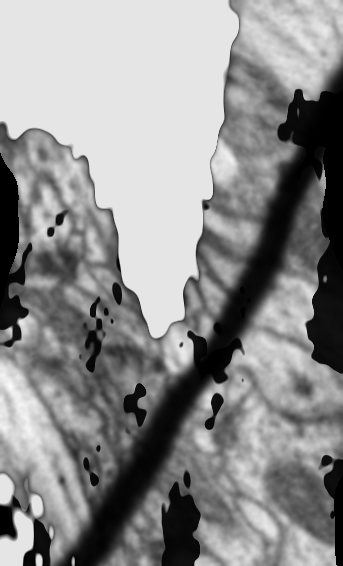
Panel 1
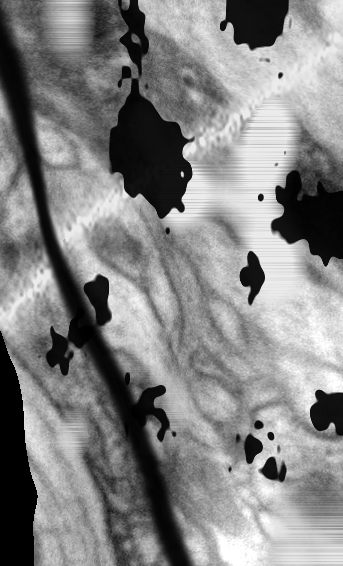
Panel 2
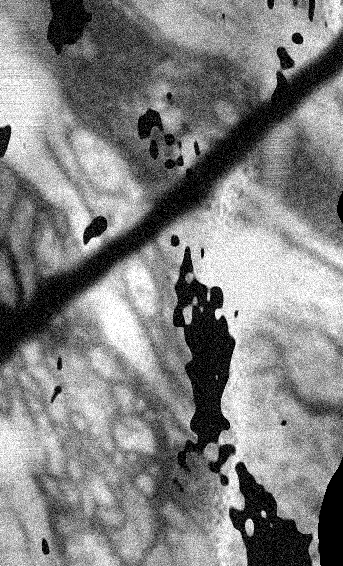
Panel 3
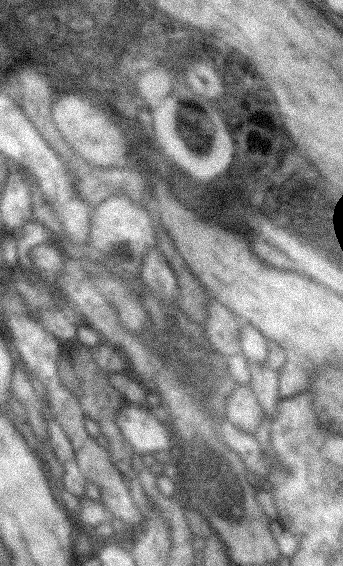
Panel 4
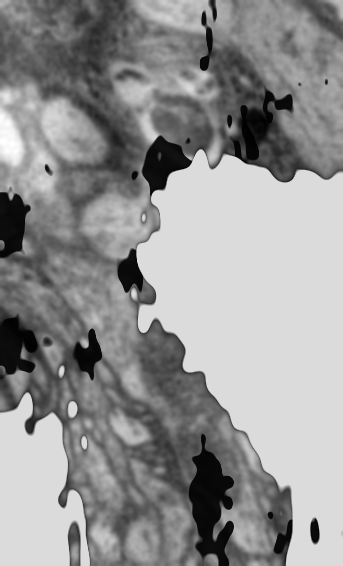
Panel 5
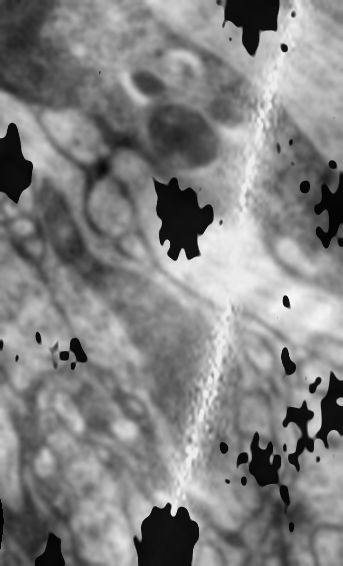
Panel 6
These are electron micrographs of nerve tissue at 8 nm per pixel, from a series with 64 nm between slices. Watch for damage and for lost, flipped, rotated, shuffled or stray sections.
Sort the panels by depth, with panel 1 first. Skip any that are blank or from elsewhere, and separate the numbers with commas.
1, 2, 3, 4, 5, 6

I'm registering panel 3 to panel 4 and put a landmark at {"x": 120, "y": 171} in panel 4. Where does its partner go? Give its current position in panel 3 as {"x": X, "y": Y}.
{"x": 127, "y": 199}

